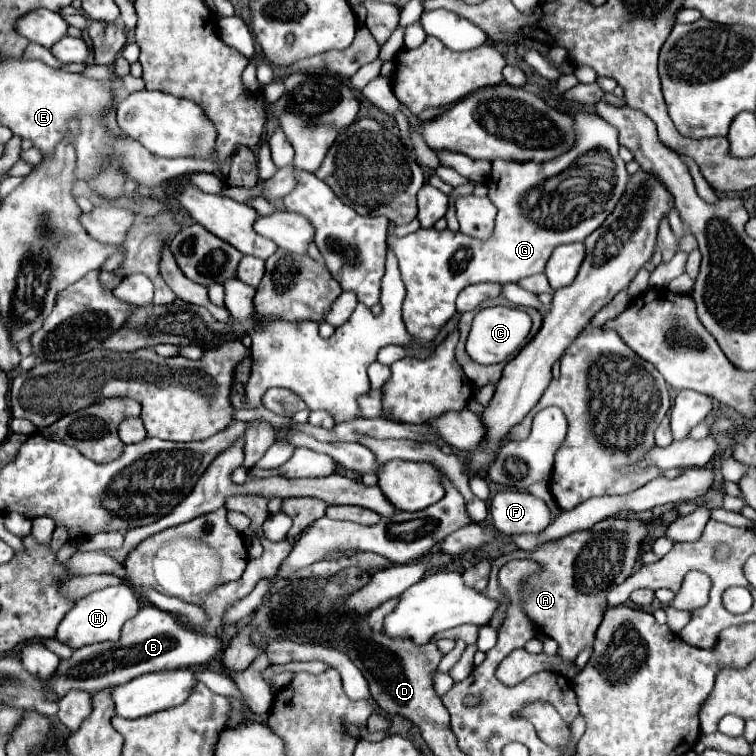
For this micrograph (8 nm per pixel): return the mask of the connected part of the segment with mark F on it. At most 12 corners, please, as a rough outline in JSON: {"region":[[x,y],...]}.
{"region":[[500,491],[490,503],[500,533],[538,533],[552,513],[528,491]]}

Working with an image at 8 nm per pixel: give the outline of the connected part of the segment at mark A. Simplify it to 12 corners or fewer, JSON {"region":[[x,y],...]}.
{"region":[[606,519],[510,559],[540,571],[522,611],[574,661],[606,591],[634,569],[650,521]]}

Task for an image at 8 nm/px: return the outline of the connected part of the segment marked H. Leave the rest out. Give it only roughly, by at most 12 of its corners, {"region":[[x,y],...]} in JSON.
{"region":[[122,583],[78,599],[56,629],[70,649],[114,641],[140,609]]}

